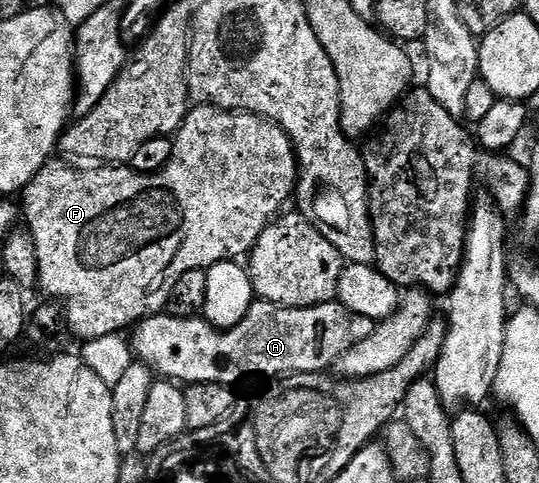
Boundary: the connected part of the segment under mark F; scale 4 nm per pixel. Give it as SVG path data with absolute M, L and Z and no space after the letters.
M198 105L193 109L187 111L186 121L178 128L176 134L172 139L174 148L172 149L172 157L168 166L162 168L161 171L155 171L152 175L144 175L141 171L131 169L126 165L98 165L93 169L95 171L73 171L70 166L65 162L57 163L57 161L51 161L46 164L45 167L40 169L40 173L36 173L36 177L32 177L32 181L28 186L23 187L20 192L20 215L24 220L25 226L28 228L30 236L36 241L36 257L38 258L38 287L41 290L46 290L51 300L64 302L64 323L65 326L70 326L72 334L78 338L78 341L85 341L87 339L95 339L96 337L108 337L109 335L116 335L125 332L127 329L133 328L135 325L142 322L144 319L150 318L151 315L157 315L163 310L168 301L168 297L172 293L172 285L176 285L176 281L180 281L180 277L184 277L184 273L192 273L193 271L206 271L212 265L221 263L223 261L234 261L239 257L249 256L250 250L253 249L254 243L260 237L260 233L266 227L267 223L271 222L283 210L282 207L286 202L291 202L292 196L296 191L296 184L298 181L298 157L294 153L294 144L285 135L284 132L279 129L271 119L261 119L259 115L247 115L244 111L223 111L220 107L212 107L209 105Z

